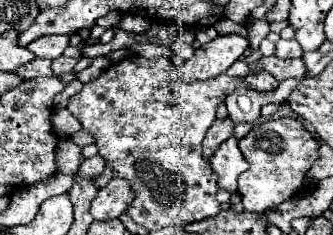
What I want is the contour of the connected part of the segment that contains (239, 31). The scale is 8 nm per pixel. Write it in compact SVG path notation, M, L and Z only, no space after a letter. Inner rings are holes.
M222 19L220 23L216 23L214 25L216 27L216 31L218 31L218 35L230 35L230 33L236 33L236 35L248 35L248 31L240 25L240 23L234 23L234 21L230 21L230 19Z

